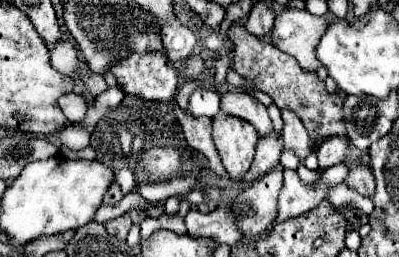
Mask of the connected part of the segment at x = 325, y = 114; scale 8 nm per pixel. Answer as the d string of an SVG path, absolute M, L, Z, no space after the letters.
M234 23L230 27L230 39L236 45L234 47L234 69L242 77L246 77L254 85L254 89L270 95L272 101L280 109L294 111L304 121L304 127L310 133L312 145L320 145L322 139L330 135L342 135L346 131L344 121L342 121L342 111L340 111L346 93L338 91L334 97L330 97L324 89L324 83L316 77L316 73L302 71L302 67L296 63L294 57L276 49L272 43L250 35L244 29L244 25Z

